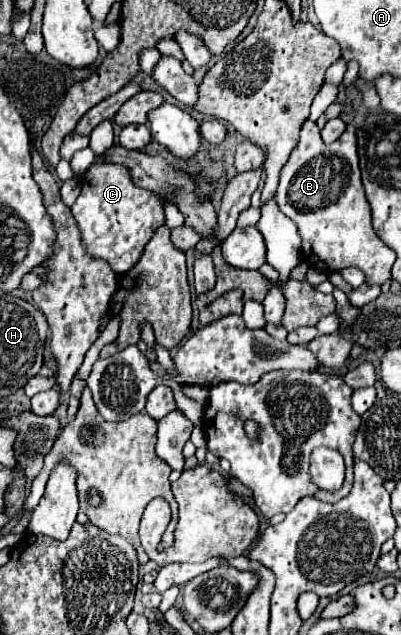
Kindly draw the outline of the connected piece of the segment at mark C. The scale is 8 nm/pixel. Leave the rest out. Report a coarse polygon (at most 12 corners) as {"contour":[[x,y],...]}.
{"contour":[[91,165],[71,207],[89,253],[125,273],[165,221],[123,165]]}

